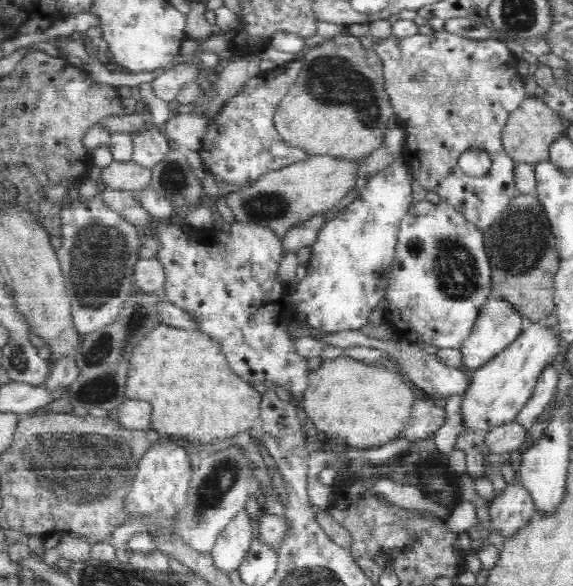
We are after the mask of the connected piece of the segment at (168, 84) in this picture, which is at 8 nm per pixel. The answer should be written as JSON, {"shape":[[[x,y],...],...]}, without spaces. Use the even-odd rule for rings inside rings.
{"shape":[[[196,61],[191,64],[177,64],[155,77],[151,82],[154,96],[167,103],[175,104],[178,91],[187,85],[199,79],[199,69]]]}

